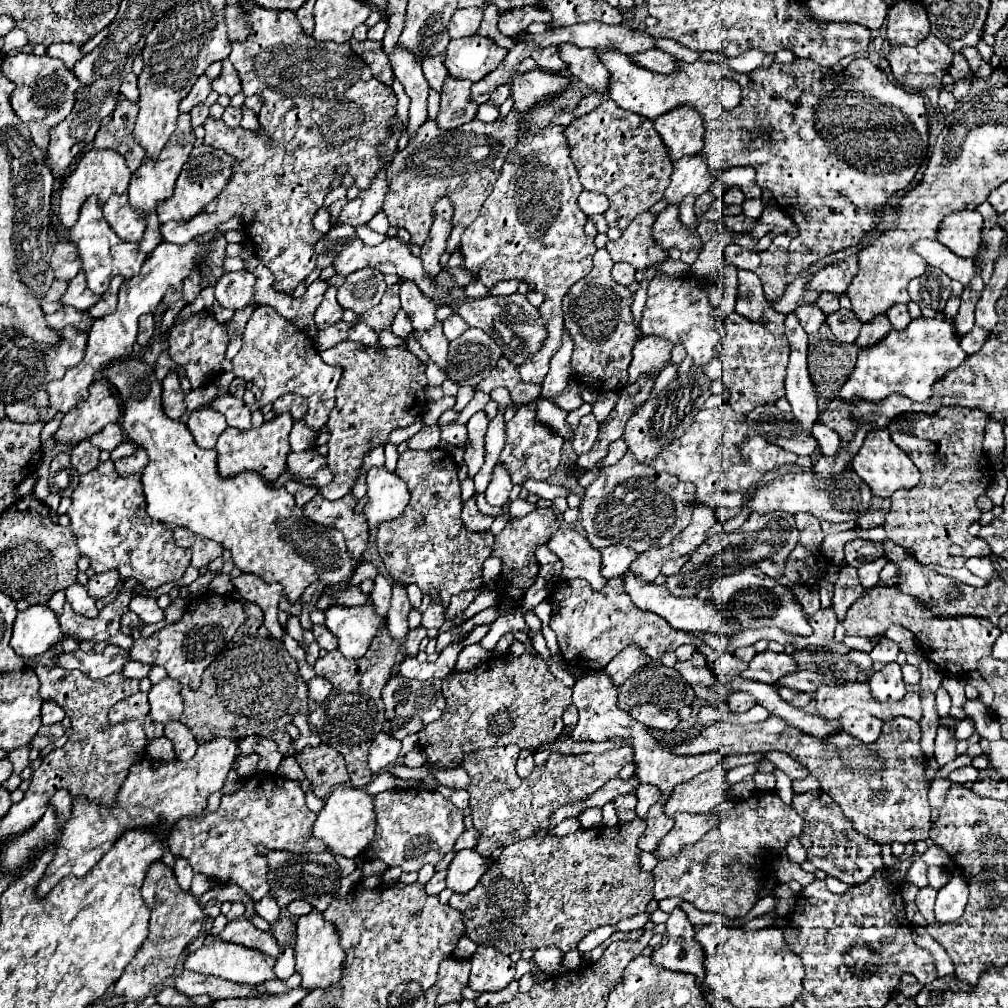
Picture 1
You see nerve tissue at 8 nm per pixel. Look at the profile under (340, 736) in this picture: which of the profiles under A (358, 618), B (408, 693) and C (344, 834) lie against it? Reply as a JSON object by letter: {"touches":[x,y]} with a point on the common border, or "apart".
{"A":{"touches":[358,657]},"B":{"touches":[383,703]},"C":{"touches":[355,786]}}

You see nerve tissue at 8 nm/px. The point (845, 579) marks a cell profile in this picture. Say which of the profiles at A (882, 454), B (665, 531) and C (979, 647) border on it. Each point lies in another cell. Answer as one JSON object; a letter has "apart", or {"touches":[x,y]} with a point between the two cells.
{"A":"apart","B":"apart","C":{"touches":[853,603]}}

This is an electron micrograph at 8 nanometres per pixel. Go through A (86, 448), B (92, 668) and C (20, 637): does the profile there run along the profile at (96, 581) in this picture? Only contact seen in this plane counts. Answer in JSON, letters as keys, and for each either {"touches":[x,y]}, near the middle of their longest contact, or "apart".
{"A":"apart","B":"apart","C":"apart"}

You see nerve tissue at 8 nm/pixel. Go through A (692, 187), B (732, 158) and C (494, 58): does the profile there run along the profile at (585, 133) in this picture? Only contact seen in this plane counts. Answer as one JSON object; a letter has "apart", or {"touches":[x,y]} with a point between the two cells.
{"A":{"touches":[669,180]},"B":{"touches":[629,111]},"C":"apart"}

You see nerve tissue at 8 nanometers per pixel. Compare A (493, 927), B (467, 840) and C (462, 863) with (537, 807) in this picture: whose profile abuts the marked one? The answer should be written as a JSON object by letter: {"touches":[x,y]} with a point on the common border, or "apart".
{"A":{"touches":[517,840]},"B":{"touches":[478,836]},"C":{"touches":[479,854]}}

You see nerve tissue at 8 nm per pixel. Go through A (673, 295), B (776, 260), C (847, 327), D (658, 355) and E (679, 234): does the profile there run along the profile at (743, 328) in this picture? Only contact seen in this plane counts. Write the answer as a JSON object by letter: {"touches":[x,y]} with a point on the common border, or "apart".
{"A":{"touches":[720,342]},"B":"apart","C":"apart","D":"apart","E":"apart"}

